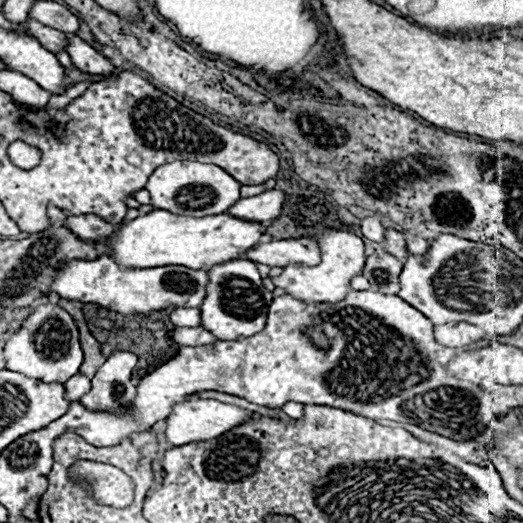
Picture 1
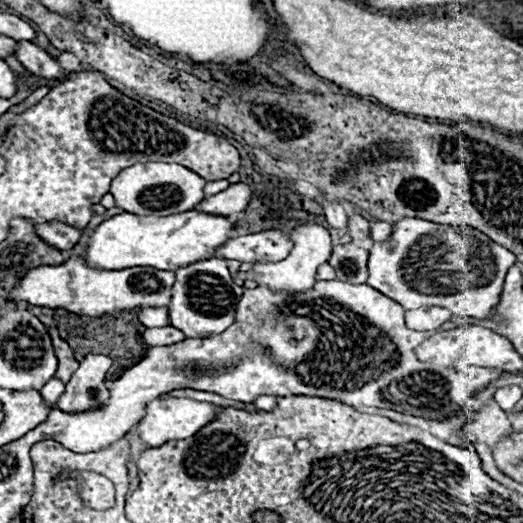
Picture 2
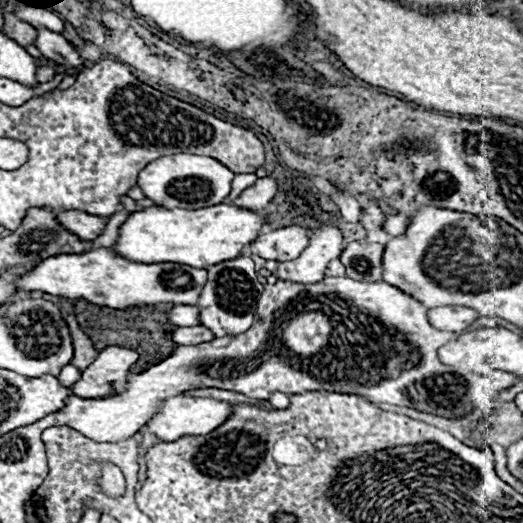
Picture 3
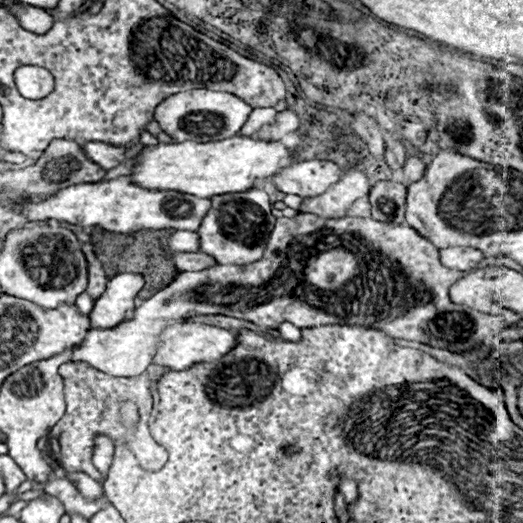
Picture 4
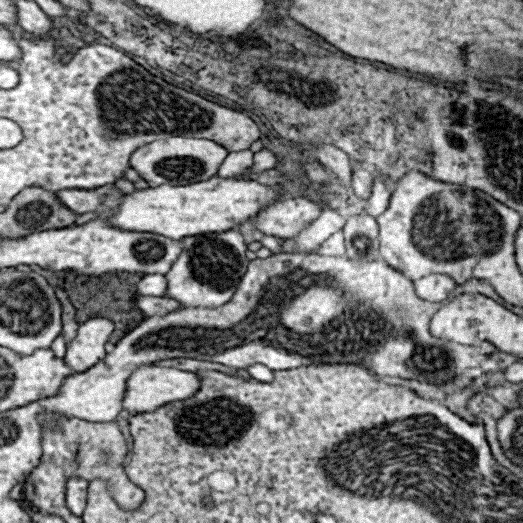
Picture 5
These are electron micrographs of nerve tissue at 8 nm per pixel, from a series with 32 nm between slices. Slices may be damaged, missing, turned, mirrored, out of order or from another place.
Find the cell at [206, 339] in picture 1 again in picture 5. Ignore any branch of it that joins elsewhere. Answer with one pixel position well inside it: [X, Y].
[151, 306]

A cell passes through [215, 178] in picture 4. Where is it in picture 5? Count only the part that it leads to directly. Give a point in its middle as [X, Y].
[216, 204]

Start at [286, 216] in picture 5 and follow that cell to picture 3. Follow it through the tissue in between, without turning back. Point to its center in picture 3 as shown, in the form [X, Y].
[288, 243]

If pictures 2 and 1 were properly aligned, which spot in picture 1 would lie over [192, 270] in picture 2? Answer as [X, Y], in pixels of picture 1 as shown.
[224, 272]

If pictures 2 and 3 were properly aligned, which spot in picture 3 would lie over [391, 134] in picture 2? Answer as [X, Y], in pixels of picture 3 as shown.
[414, 130]

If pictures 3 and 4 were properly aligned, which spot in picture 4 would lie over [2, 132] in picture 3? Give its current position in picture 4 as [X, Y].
[27, 59]

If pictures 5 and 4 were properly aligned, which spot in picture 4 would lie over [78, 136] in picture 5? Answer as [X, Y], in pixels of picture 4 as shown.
[108, 87]

